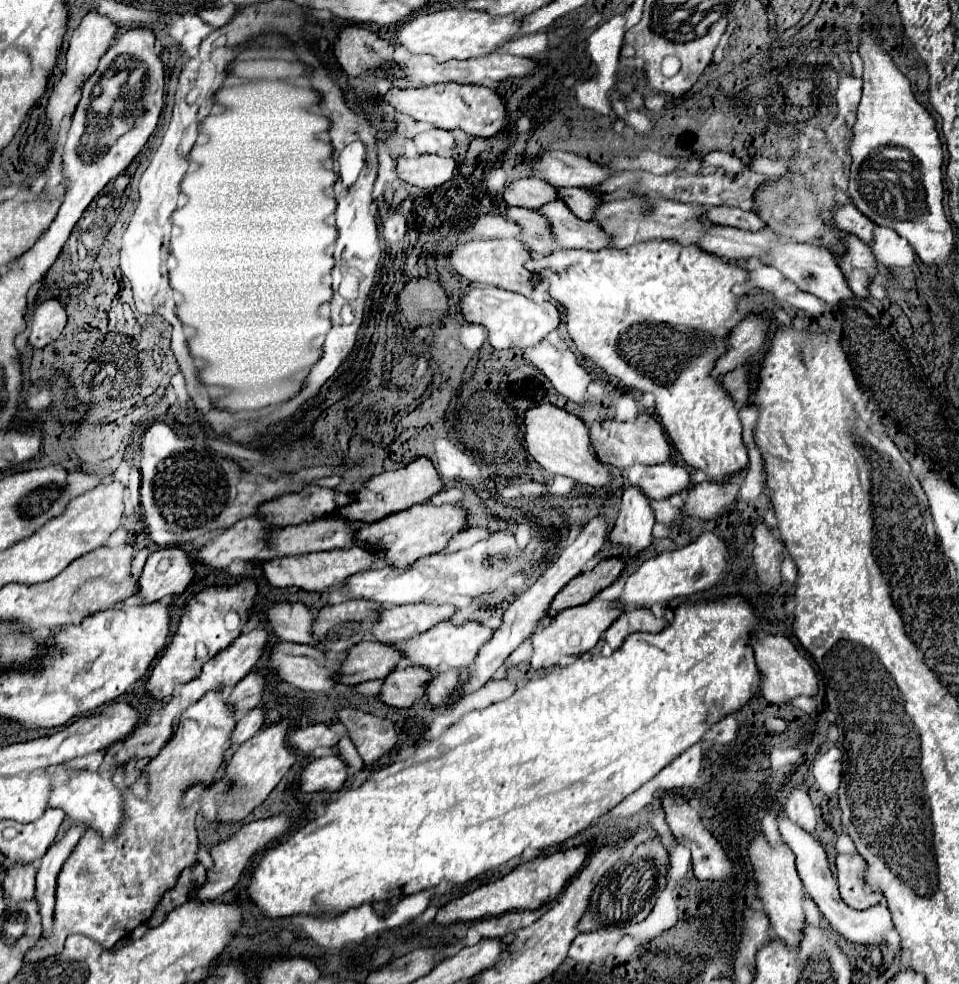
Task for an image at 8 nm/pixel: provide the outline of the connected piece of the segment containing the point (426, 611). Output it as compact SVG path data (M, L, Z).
M410 604L410 606L384 606L380 622L374 628L376 640L384 644L400 644L420 636L428 628L456 614L452 604Z

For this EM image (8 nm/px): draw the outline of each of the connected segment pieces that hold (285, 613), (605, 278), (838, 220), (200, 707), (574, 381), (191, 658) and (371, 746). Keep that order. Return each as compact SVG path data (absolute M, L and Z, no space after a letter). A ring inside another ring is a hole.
M282 602L266 608L268 628L276 632L278 638L286 642L300 642L300 644L316 644L314 624L316 616L312 610L300 602Z
M648 240L644 244L634 244L634 246L628 246L628 248L622 248L622 250L620 248L602 248L602 250L596 250L596 252L588 252L588 250L554 250L552 256L546 258L544 264L538 262L536 268L538 268L536 274L538 274L540 282L546 282L546 288L550 292L550 298L554 302L558 302L558 306L564 306L568 334L574 340L574 344L578 346L578 350L586 358L594 360L602 370L606 370L606 374L620 378L626 386L636 388L640 392L654 394L654 398L656 398L656 402L654 402L656 412L658 412L658 416L660 416L666 432L670 434L674 446L680 450L682 458L690 466L704 470L708 474L706 476L708 480L722 480L728 474L738 472L738 470L742 470L748 464L746 446L742 442L742 424L738 420L738 408L736 408L732 396L720 384L720 378L712 378L712 370L714 370L716 362L728 350L728 338L730 338L730 332L732 330L726 328L726 322L736 314L736 306L738 306L738 300L740 300L740 296L734 294L732 288L736 284L748 282L748 270L744 266L736 264L736 260L726 260L722 256L710 254L710 252L702 250L700 246L696 246L696 244L682 246L676 240Z
M848 202L842 208L834 210L832 224L838 224L840 230L850 232L850 234L858 236L864 242L870 242L874 238L876 224L868 216L864 216L852 202Z
M212 690L200 702L188 706L180 718L180 724L168 744L160 750L156 758L150 760L146 770L150 772L150 794L146 800L138 800L130 790L124 792L124 808L128 808L128 824L124 824L124 832L116 836L116 840L100 840L96 832L88 830L74 846L72 854L64 862L58 874L56 886L56 912L54 912L54 930L48 940L40 940L36 948L32 948L26 956L28 962L42 960L64 950L64 940L70 934L84 934L90 940L102 944L102 948L112 948L120 938L128 936L136 926L146 922L162 896L172 890L180 878L180 872L192 864L196 864L198 838L196 838L196 812L198 806L182 808L182 794L194 782L212 782L216 772L224 762L226 746L230 746L230 736L236 726L234 708L224 700L224 690Z
M542 340L536 348L524 350L524 358L540 368L562 396L576 404L586 404L586 388L592 382L592 376L576 362L572 352L560 352Z
M244 578L242 582L228 586L206 586L202 592L198 592L184 608L178 630L168 642L162 658L156 662L146 684L148 692L156 700L162 700L172 696L178 684L194 680L200 674L202 664L206 664L212 656L216 656L216 652L220 652L220 648L226 648L228 644L232 644L232 640L236 640L236 636L240 636L254 608L256 596L258 582L254 578Z
M342 708L340 722L350 728L350 738L366 764L376 762L398 744L398 734L390 720L366 714L356 708Z

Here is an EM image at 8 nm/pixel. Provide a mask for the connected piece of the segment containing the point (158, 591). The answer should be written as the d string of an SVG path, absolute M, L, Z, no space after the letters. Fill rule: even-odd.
M180 546L156 550L140 576L140 596L146 602L160 600L170 594L180 594L194 578L194 558Z

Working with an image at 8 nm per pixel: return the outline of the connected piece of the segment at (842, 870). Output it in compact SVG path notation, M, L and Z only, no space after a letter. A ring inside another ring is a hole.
M840 854L836 858L836 868L838 868L840 896L850 908L866 910L884 898L882 892L872 892L866 886L864 872L868 864L860 854Z

